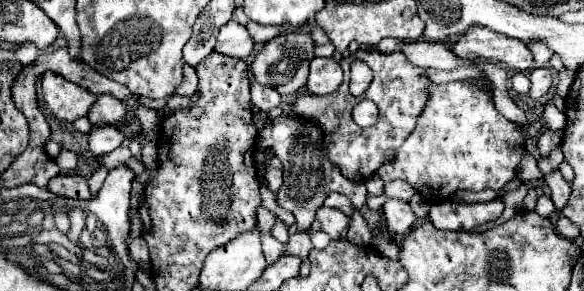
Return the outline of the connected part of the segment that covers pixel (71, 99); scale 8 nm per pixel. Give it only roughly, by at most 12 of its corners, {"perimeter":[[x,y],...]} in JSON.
{"perimeter":[[44,72],[44,100],[58,120],[86,116],[96,94]]}

